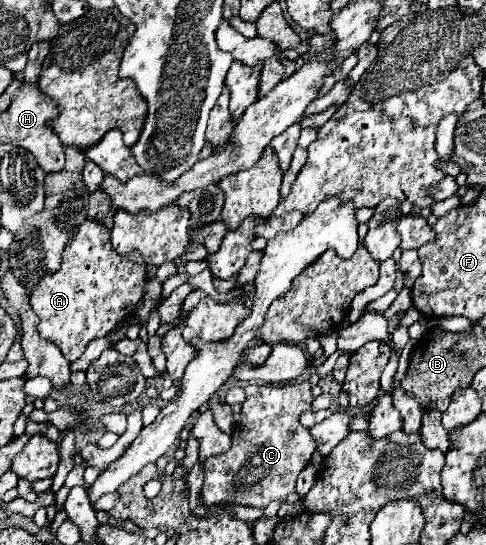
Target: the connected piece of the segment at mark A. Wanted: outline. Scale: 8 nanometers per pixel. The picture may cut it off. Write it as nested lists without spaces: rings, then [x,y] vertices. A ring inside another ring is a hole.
[[[85,220],[79,226],[79,230],[75,232],[75,236],[69,240],[69,244],[65,246],[61,268],[55,274],[45,276],[37,284],[37,288],[31,292],[31,308],[41,318],[41,322],[37,326],[39,334],[43,338],[51,340],[53,344],[57,344],[69,362],[77,360],[93,338],[103,338],[123,318],[133,316],[137,302],[143,298],[145,280],[147,280],[145,278],[145,262],[141,260],[141,256],[117,254],[109,242],[109,230],[95,220]]]

